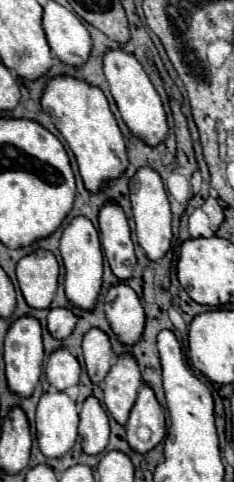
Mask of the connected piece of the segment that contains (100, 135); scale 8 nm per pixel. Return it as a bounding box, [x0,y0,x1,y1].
[42,77,128,193]

